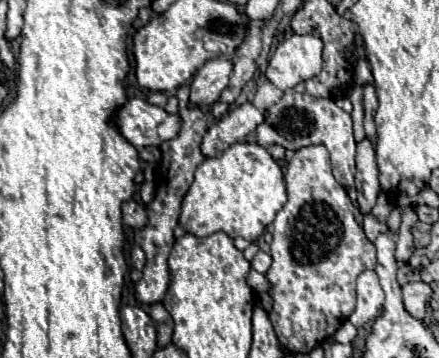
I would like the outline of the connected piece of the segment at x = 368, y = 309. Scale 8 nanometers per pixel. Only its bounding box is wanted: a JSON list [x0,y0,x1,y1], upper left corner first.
[348,271,384,327]

